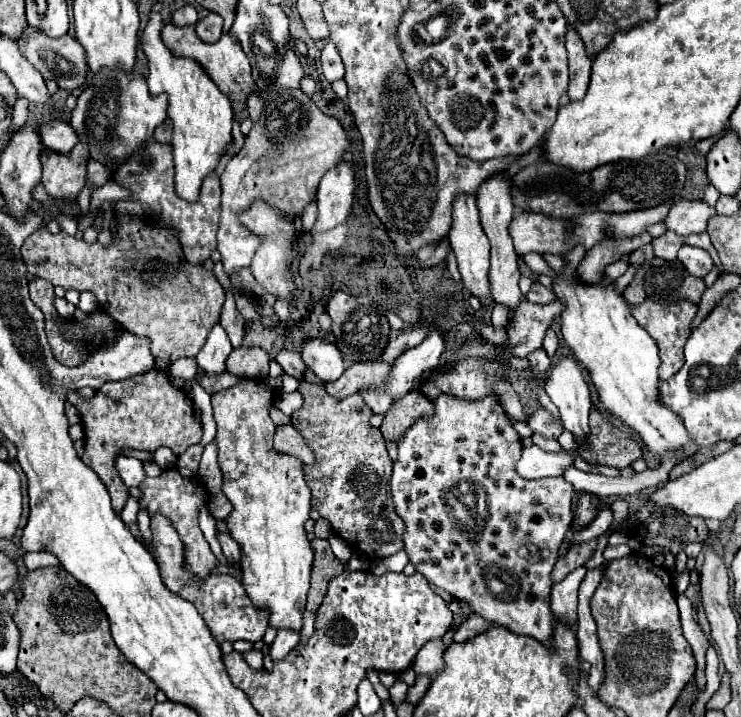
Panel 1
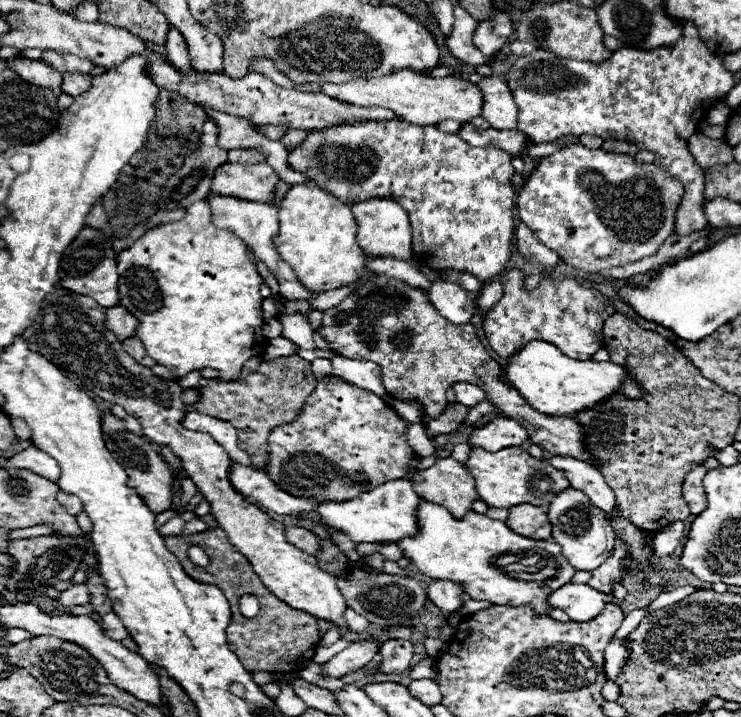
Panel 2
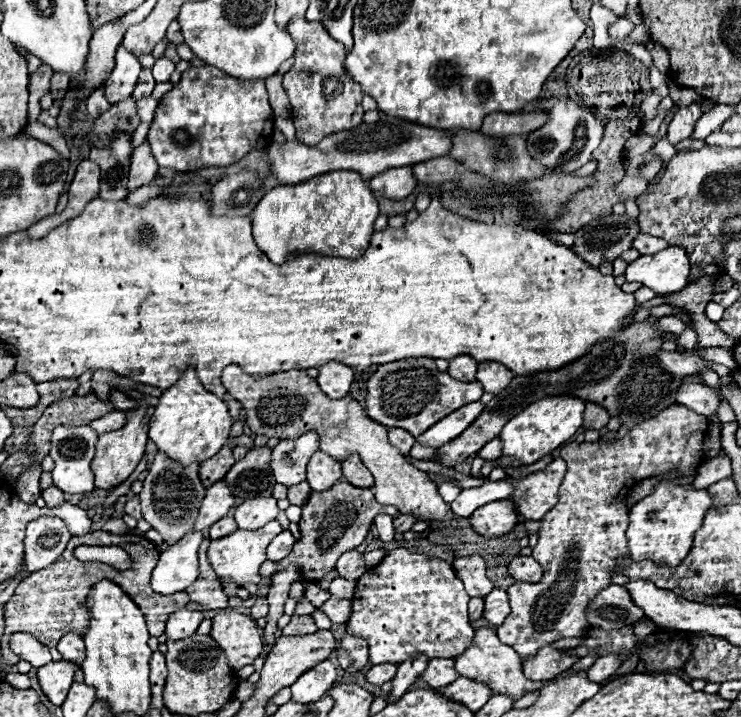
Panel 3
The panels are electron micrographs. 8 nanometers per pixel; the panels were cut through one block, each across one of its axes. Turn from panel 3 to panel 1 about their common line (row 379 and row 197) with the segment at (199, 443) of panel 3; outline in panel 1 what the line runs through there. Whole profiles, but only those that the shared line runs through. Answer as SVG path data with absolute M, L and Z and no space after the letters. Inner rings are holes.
M158 12L150 14L150 20L142 32L140 44L142 44L142 52L146 54L148 60L148 88L152 96L158 96L160 92L168 94L168 118L172 120L174 126L174 134L172 134L172 148L174 148L174 166L176 166L176 194L188 202L198 200L198 192L202 186L202 180L208 172L212 172L218 164L218 154L224 150L224 146L232 140L232 120L234 120L234 110L232 104L228 100L228 96L214 84L214 80L210 80L210 76L206 74L206 70L192 58L182 58L182 56L174 56L164 44L162 44L162 36L160 36L160 28L164 26L164 20Z

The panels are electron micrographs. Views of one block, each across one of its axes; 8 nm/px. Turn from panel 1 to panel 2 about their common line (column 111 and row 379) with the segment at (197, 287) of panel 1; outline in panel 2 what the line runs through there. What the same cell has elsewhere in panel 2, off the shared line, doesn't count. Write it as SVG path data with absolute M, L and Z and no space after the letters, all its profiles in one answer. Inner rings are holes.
M292 354L262 362L254 374L242 382L222 382L206 386L200 390L200 400L194 410L200 414L212 414L214 418L224 418L236 426L238 448L252 456L252 466L264 470L268 462L268 436L274 426L292 422L292 418L302 410L306 398L314 392L316 378L310 370L310 362Z

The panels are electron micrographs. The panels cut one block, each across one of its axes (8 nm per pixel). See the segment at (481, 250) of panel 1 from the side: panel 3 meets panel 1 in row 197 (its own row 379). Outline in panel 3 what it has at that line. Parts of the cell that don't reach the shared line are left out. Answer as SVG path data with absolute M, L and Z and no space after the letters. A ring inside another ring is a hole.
M460 354L456 356L454 360L450 360L450 366L448 366L448 374L456 380L462 380L462 382L472 382L474 380L474 374L476 374L476 360L466 356L466 354Z

